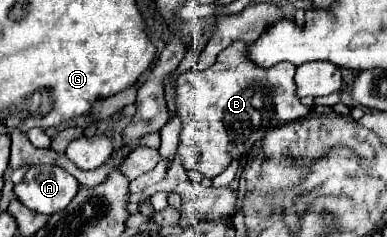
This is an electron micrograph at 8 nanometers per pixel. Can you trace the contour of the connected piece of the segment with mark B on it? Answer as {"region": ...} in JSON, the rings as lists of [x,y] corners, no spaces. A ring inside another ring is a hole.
{"region":[[[233,42],[209,70],[189,70],[177,78],[175,108],[181,118],[177,154],[185,170],[197,170],[205,178],[219,176],[233,158],[249,150],[267,130],[303,118],[311,110],[295,94],[295,66],[281,62],[271,70],[259,70],[251,62],[243,62],[243,48],[243,42]]]}

